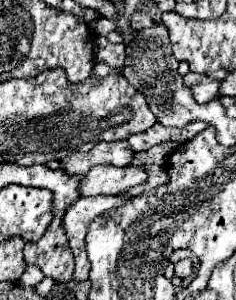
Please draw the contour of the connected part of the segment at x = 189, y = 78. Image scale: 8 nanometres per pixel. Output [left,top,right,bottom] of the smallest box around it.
[184,73,220,103]

